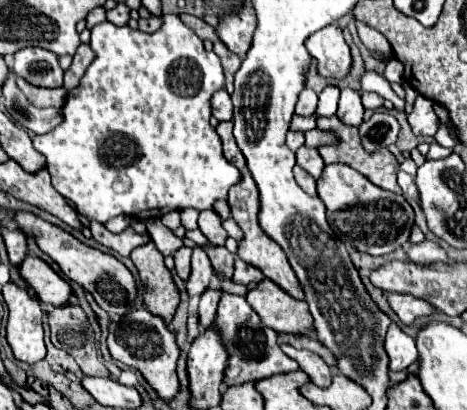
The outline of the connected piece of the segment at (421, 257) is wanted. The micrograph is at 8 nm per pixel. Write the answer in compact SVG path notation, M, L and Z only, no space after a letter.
M424 240L422 244L414 244L412 250L408 252L408 258L414 264L422 264L422 266L436 264L436 262L450 262L446 252L436 242L430 242L430 240Z

